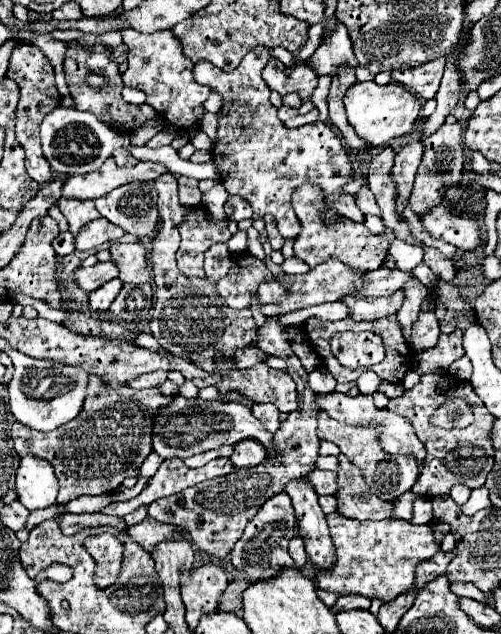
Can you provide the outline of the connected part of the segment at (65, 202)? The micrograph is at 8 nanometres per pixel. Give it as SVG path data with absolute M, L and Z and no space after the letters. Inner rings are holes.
M60 198L58 208L66 216L72 234L78 234L84 224L88 224L88 222L92 222L92 220L96 220L100 216L100 212L96 210L92 200L76 202L74 198Z

